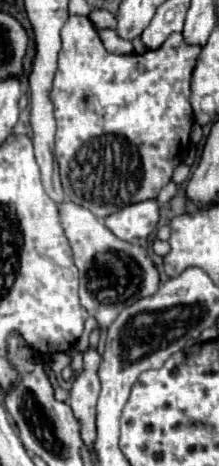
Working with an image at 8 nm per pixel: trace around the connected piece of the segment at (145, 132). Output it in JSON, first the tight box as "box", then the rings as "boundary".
{"box":[50,16,200,218],"boundary":[[[70,16],[68,22],[62,28],[62,50],[58,56],[58,70],[54,76],[54,86],[50,92],[50,98],[54,102],[54,116],[56,116],[56,160],[60,166],[60,176],[62,176],[62,188],[66,194],[66,200],[90,210],[96,218],[106,218],[112,212],[118,212],[120,208],[126,208],[130,204],[142,202],[142,200],[150,200],[156,198],[160,188],[166,186],[172,178],[174,168],[184,160],[188,146],[190,146],[190,128],[194,124],[194,116],[192,116],[192,108],[188,102],[190,96],[190,74],[196,66],[196,56],[200,54],[200,46],[186,46],[186,42],[182,42],[180,34],[172,34],[164,44],[162,50],[150,50],[146,54],[130,54],[130,56],[116,56],[106,52],[106,48],[102,46],[102,40],[94,28],[94,24],[90,22],[88,16]]]}

